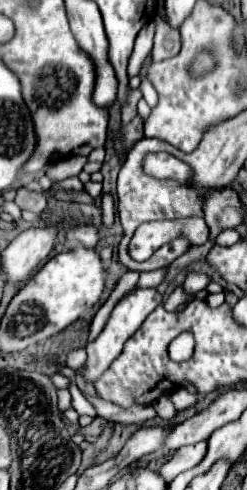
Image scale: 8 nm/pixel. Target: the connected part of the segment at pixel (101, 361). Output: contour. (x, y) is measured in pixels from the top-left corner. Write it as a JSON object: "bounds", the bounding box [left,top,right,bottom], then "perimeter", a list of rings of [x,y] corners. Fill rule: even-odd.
{"bounds":[85,287,163,381],"perimeter":[[[137,287],[135,293],[123,297],[123,299],[115,305],[115,309],[111,311],[111,315],[109,315],[109,319],[107,319],[107,323],[105,323],[101,335],[99,335],[95,341],[91,341],[91,343],[87,345],[87,355],[89,355],[89,357],[87,357],[87,363],[85,363],[85,377],[87,377],[89,381],[95,381],[95,379],[121,355],[123,343],[141,327],[143,319],[145,319],[161,301],[163,301],[163,297],[159,295],[157,289],[153,289],[153,287]]]}

